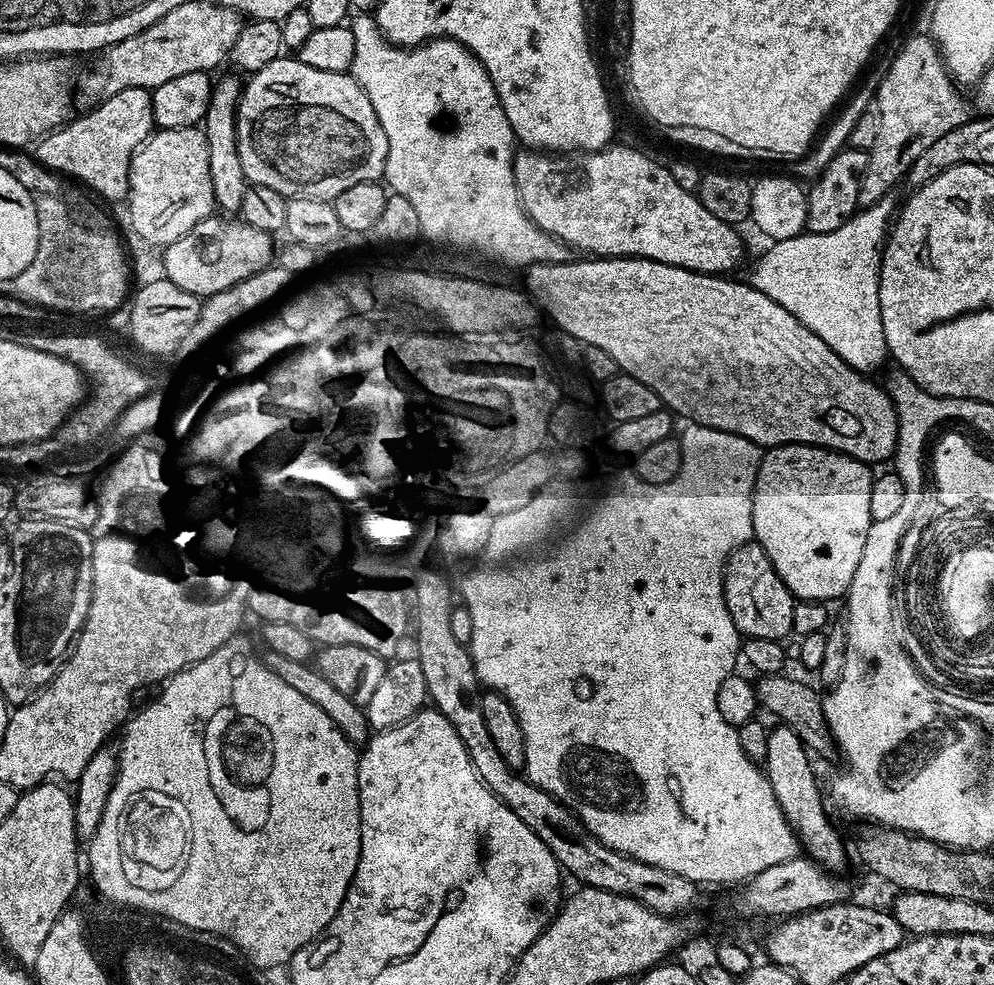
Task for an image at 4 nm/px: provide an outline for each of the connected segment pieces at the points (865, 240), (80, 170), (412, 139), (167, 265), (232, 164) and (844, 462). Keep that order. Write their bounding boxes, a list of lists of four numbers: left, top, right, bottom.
[[750,195,894,374],[34,88,154,201],[350,14,570,282],[163,215,274,298],[202,75,248,214],[752,444,874,602]]

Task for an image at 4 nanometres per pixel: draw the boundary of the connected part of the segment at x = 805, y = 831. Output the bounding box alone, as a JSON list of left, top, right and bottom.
[762,726,844,874]

